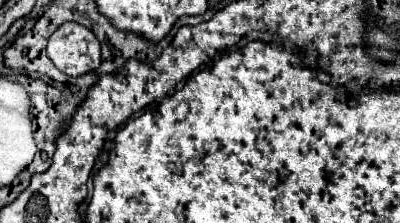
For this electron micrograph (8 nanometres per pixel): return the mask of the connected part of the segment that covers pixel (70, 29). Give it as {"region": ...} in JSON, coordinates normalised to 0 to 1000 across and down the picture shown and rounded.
{"region":[[[160,99],[120,179],[120,251],[160,332],[200,341],[245,305],[250,188],[225,126]]]}

